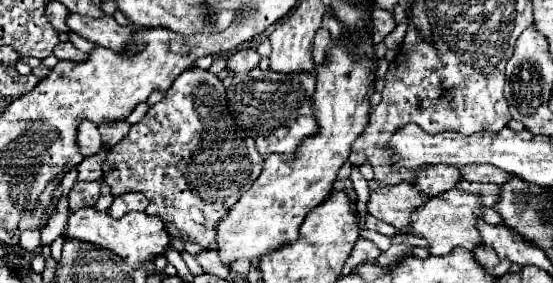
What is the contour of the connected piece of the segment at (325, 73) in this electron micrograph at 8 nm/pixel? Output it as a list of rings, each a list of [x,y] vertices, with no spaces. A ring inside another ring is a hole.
[[[342,36],[342,40],[338,40],[334,44],[332,54],[328,56],[326,64],[318,66],[318,82],[316,82],[316,96],[314,96],[314,116],[316,122],[320,126],[320,132],[312,138],[306,138],[300,148],[296,150],[294,156],[280,156],[280,154],[272,154],[266,158],[264,168],[260,172],[260,176],[256,178],[256,182],[252,184],[252,188],[228,210],[228,214],[218,222],[216,226],[216,244],[218,244],[218,256],[222,260],[222,264],[230,266],[234,260],[246,258],[246,260],[254,260],[254,258],[262,258],[264,254],[272,254],[278,248],[282,248],[284,244],[292,242],[298,238],[298,228],[304,222],[306,214],[316,208],[320,202],[324,202],[332,190],[332,184],[336,180],[336,174],[340,170],[340,166],[348,160],[350,156],[350,148],[352,142],[364,132],[366,124],[368,124],[368,98],[374,92],[374,72],[370,64],[376,64],[374,60],[374,44],[366,38],[350,38],[350,36]],[[342,40],[348,40],[352,44],[358,46],[358,56],[350,56],[348,50],[342,46]]]

